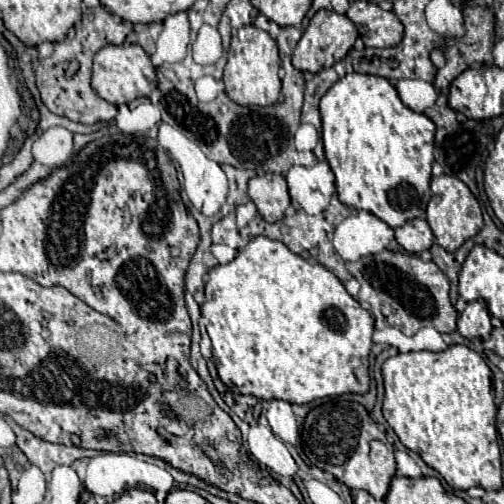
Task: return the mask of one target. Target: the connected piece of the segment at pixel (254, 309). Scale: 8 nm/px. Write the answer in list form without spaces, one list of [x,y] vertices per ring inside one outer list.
[[[255,237],[251,239],[239,255],[227,263],[227,265],[215,265],[209,271],[209,279],[205,283],[205,305],[201,307],[201,317],[205,321],[205,329],[213,341],[213,355],[217,363],[217,371],[221,381],[231,387],[235,393],[243,395],[253,395],[261,401],[271,401],[271,399],[283,399],[289,403],[309,403],[313,399],[321,397],[331,397],[331,395],[343,395],[343,393],[367,393],[369,389],[369,351],[373,347],[373,317],[367,309],[363,309],[343,287],[343,283],[323,265],[319,263],[309,263],[307,259],[291,253],[281,241],[273,241],[269,237]]]

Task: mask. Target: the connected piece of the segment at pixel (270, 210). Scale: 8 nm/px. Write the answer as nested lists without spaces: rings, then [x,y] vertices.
[[[265,173],[263,177],[253,177],[249,181],[249,197],[267,223],[279,221],[289,207],[287,183],[285,177],[279,173]]]

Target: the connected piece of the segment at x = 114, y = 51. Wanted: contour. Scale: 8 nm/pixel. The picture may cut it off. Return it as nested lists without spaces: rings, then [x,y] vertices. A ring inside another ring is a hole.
[[[107,45],[95,55],[91,87],[101,99],[121,105],[131,103],[137,97],[149,97],[157,87],[157,75],[149,55],[139,45]]]

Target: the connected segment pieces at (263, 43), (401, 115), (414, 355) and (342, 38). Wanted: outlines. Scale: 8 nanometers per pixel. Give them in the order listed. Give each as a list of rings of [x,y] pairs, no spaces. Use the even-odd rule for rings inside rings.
[[[243,25],[233,33],[229,57],[223,73],[225,93],[239,105],[273,105],[281,95],[281,79],[279,79],[279,49],[275,39],[269,37],[267,31],[257,29],[255,25]]]
[[[349,73],[339,79],[321,99],[321,121],[323,121],[323,145],[325,155],[335,175],[339,201],[347,207],[371,211],[383,219],[389,227],[401,227],[409,219],[417,217],[427,201],[431,199],[431,165],[433,157],[433,135],[435,123],[417,111],[411,111],[397,95],[395,87],[379,75]]]
[[[451,345],[441,353],[411,351],[383,363],[383,415],[401,443],[433,467],[449,487],[483,487],[497,491],[501,483],[501,455],[495,429],[495,391],[485,359],[465,345]]]
[[[321,9],[311,17],[301,41],[293,49],[293,67],[299,71],[311,71],[311,73],[333,67],[339,59],[343,59],[349,53],[355,39],[357,39],[357,27],[355,23],[351,23],[347,15]]]

